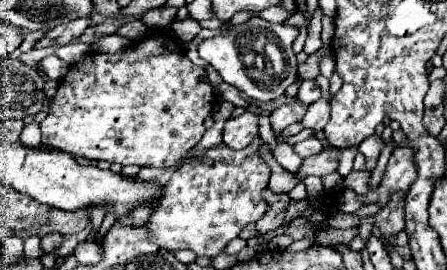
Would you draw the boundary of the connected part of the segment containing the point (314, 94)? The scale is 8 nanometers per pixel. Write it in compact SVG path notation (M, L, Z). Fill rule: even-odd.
M303 80L303 84L301 84L301 90L299 90L299 94L297 94L297 102L305 102L305 104L311 104L311 102L315 102L315 100L319 100L321 98L321 88L317 86L317 82L315 80Z

